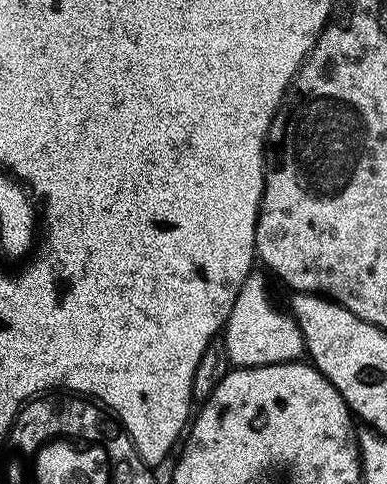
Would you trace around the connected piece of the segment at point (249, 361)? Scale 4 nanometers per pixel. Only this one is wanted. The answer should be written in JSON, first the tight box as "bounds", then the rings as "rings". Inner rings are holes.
{"bounds":[221,271,304,366],"rings":[[[252,271],[239,288],[231,314],[225,322],[221,340],[227,345],[227,354],[232,366],[280,365],[286,361],[297,361],[304,356],[303,336],[294,317],[286,312],[278,313],[267,298],[266,272]]]}

